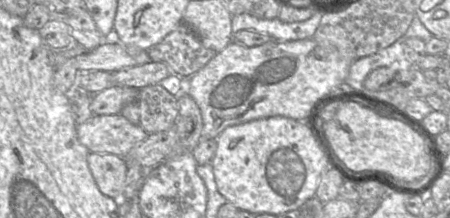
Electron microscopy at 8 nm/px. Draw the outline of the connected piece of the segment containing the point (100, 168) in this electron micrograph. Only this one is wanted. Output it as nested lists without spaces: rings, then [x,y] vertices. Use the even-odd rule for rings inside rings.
[[[90,152],[87,162],[101,193],[115,200],[120,200],[128,170],[127,161],[114,154]]]

